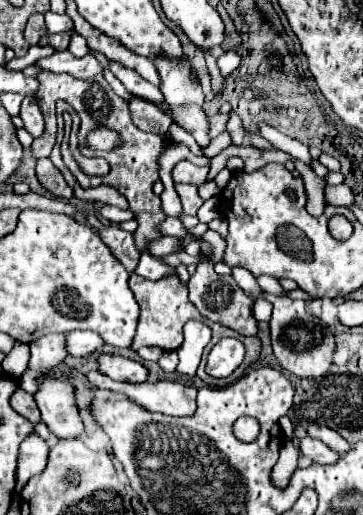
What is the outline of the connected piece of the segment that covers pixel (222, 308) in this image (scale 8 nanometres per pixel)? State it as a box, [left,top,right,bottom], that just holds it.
[187,230,257,336]

